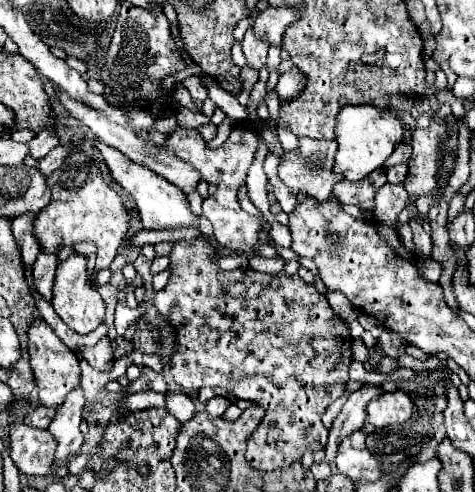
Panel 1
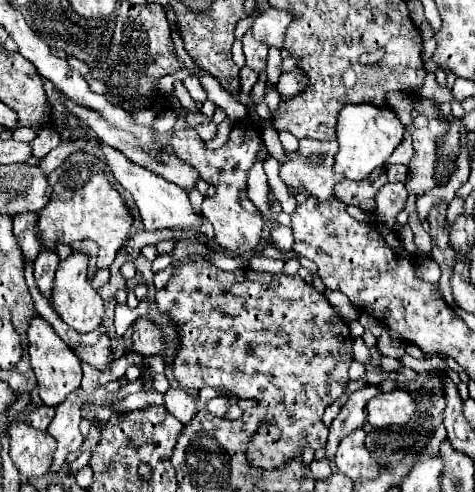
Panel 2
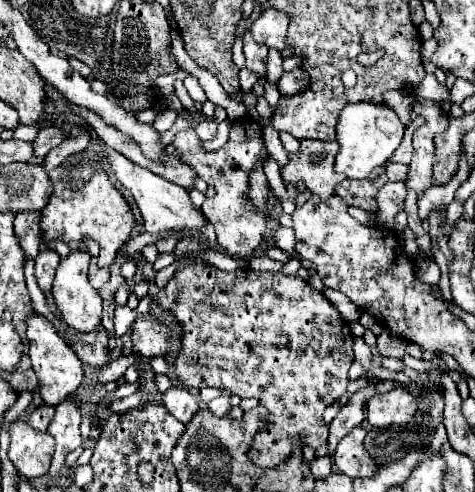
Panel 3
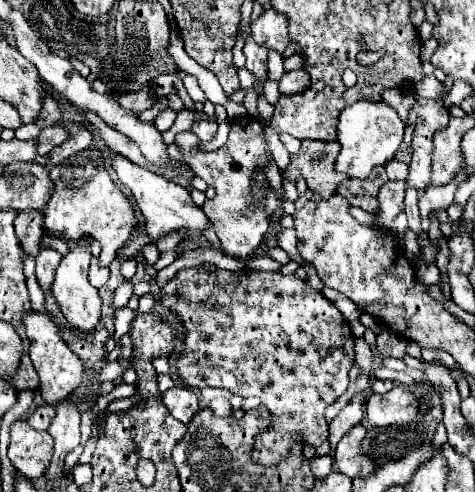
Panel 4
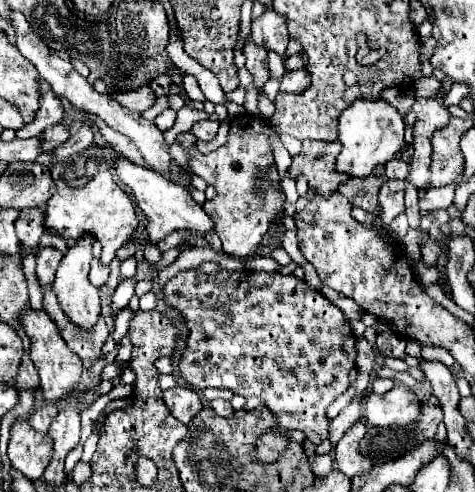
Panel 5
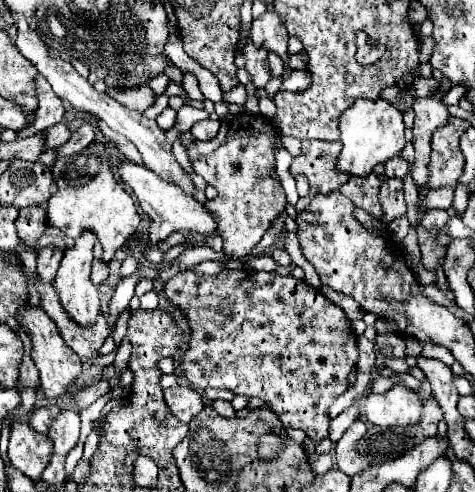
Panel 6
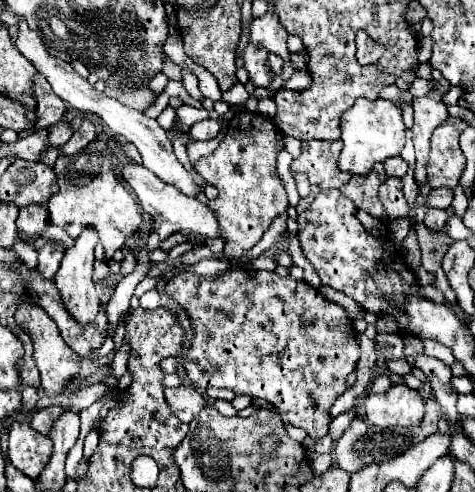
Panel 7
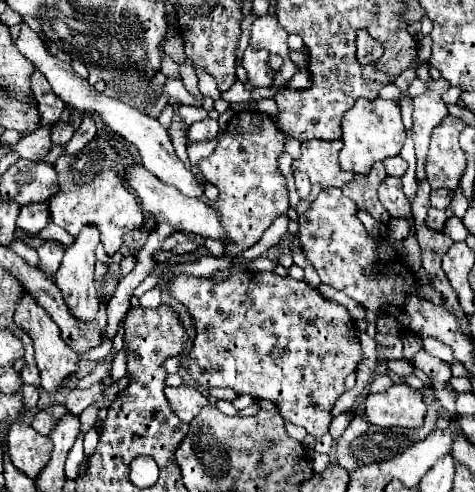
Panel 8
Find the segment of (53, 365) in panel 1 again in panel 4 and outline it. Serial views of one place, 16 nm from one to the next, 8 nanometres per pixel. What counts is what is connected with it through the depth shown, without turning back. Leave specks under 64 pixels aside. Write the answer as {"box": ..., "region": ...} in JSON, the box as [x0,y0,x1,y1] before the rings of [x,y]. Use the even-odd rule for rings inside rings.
{"box":[24,312,84,404],"region":[[[30,312],[24,318],[24,324],[26,324],[26,336],[30,340],[30,352],[28,354],[30,354],[30,360],[34,364],[34,370],[38,372],[38,378],[40,378],[38,390],[40,390],[44,402],[58,404],[64,398],[68,398],[80,386],[82,372],[84,372],[82,360],[68,348],[68,344],[62,340],[58,328],[54,326],[54,322],[46,314]]]}

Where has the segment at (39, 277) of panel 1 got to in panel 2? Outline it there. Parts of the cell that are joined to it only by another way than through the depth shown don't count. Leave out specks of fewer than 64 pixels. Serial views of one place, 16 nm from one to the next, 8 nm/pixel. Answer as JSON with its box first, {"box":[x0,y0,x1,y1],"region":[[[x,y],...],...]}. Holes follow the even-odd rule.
{"box":[34,252,58,298],"region":[[[42,252],[38,254],[36,262],[34,262],[34,280],[38,290],[44,294],[44,298],[52,298],[52,282],[54,282],[54,272],[58,266],[58,254],[54,252]]]}

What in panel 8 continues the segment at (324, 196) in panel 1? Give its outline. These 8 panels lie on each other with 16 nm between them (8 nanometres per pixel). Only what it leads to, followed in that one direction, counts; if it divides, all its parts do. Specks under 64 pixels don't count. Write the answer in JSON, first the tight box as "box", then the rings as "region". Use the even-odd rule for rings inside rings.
{"box":[292,140,354,190],"region":[[[308,140],[302,142],[302,154],[292,162],[292,170],[306,172],[312,184],[320,184],[322,190],[340,188],[352,180],[354,172],[344,172],[338,166],[338,154],[342,140]]]}

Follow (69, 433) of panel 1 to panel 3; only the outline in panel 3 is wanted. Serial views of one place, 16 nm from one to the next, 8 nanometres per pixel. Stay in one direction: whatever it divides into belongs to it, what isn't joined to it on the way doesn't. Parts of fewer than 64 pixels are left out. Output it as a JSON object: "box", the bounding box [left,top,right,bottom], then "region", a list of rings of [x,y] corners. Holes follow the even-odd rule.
{"box":[48,392,82,476],"region":[[[72,392],[62,404],[56,406],[56,416],[48,426],[50,436],[54,436],[56,440],[56,452],[54,452],[54,460],[50,466],[50,476],[58,476],[66,454],[70,454],[72,450],[76,450],[82,444],[82,436],[80,436],[80,404],[82,398],[78,392]]]}

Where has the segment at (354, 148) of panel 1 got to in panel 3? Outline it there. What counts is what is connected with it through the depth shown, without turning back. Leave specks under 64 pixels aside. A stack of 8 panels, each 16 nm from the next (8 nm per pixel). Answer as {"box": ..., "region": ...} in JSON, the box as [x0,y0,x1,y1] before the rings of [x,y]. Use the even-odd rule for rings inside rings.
{"box":[334,102,404,180],"region":[[[358,102],[348,104],[336,124],[336,140],[340,144],[340,150],[336,154],[334,170],[342,172],[350,180],[362,180],[368,178],[368,174],[376,166],[384,166],[386,160],[394,154],[394,150],[400,146],[404,136],[404,124],[396,116],[396,112],[386,104],[370,104],[370,102]]]}

